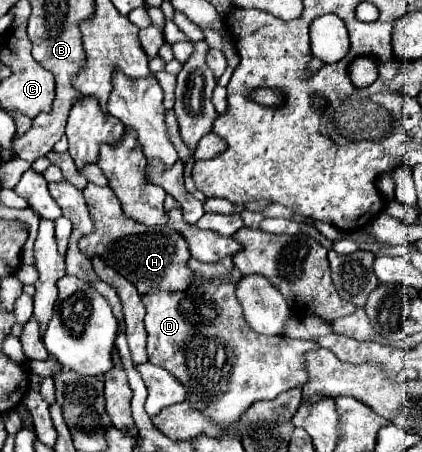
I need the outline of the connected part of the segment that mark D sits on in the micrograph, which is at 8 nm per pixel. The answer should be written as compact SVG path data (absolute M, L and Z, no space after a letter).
M194 258L188 260L192 274L200 280L200 286L190 286L182 292L150 290L144 294L146 306L146 332L148 332L148 362L168 370L188 390L188 400L194 408L202 410L218 424L230 424L238 420L254 402L274 400L278 394L296 388L306 382L308 376L302 368L304 354L316 350L316 342L292 340L286 336L260 336L244 320L242 306L236 298L236 284L228 284L226 278L234 270L232 258L222 258L214 264L204 264Z

